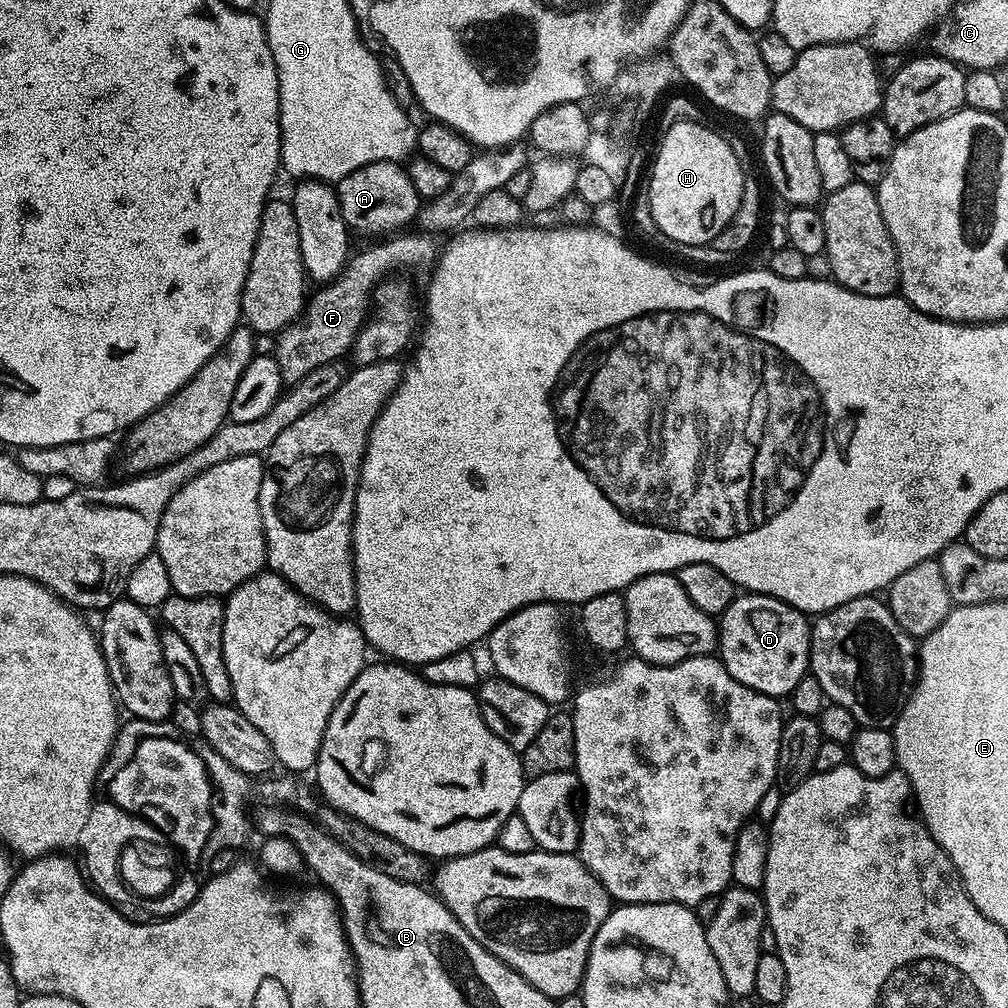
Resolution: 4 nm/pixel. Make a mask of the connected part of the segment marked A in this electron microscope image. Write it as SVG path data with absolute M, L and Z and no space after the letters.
M395 160L370 162L342 178L335 185L336 197L342 206L342 218L353 233L361 232L368 238L384 238L399 233L417 219L422 207L420 195L410 182L407 167Z

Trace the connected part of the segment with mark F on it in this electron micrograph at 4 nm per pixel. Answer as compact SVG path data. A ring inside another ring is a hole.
M396 234L391 238L381 239L379 242L372 242L369 248L364 248L360 253L353 255L344 267L342 275L331 281L327 286L319 289L320 293L316 297L307 301L306 307L299 321L279 333L276 341L276 351L274 353L280 373L284 378L285 385L291 386L297 384L299 380L306 374L310 374L310 370L314 370L319 364L334 364L341 358L353 351L356 337L360 335L360 331L364 328L368 316L368 303L372 300L372 291L389 274L396 274L399 268L424 268L433 263L438 256L438 247L431 235L419 234L420 236L404 236L408 234Z

